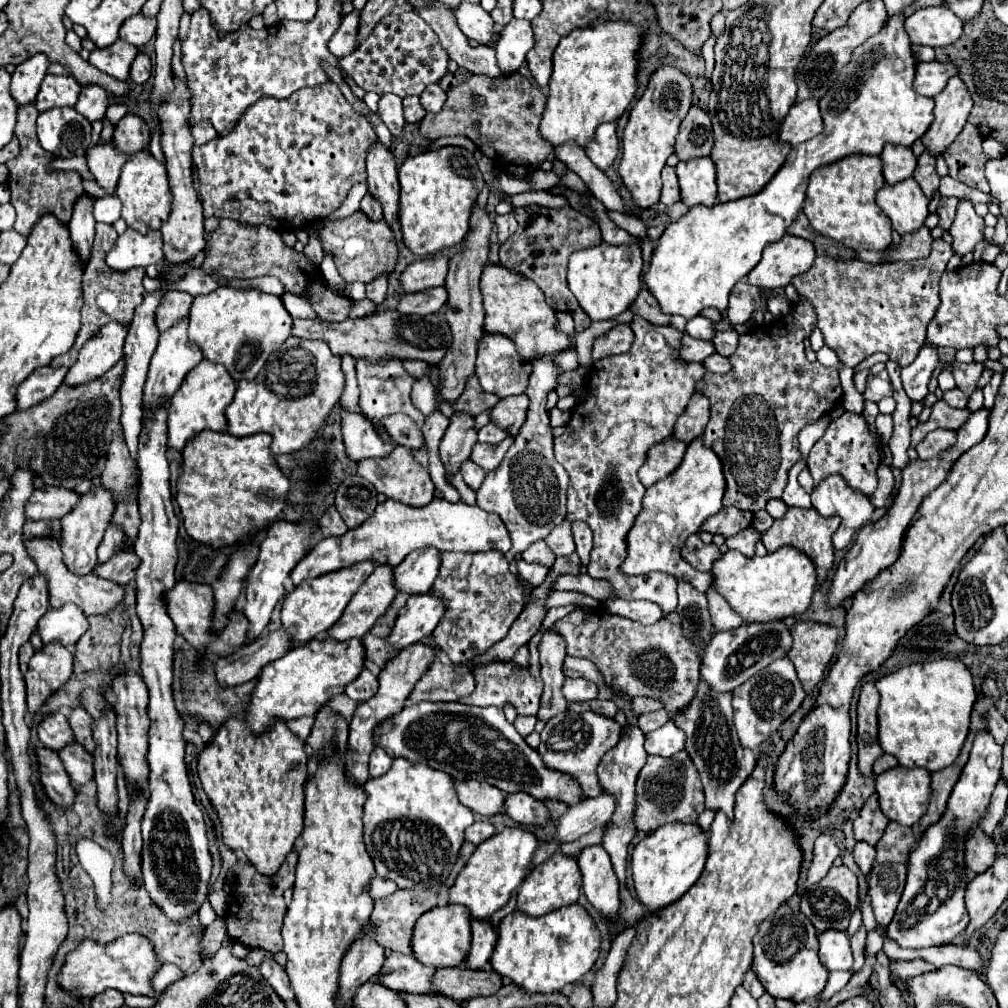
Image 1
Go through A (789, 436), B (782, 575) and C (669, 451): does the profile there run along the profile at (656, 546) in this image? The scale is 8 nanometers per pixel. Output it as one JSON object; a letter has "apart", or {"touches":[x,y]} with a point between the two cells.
{"A":{"touches":[721,467]},"B":{"touches":[712,579]},"C":{"touches":[672,472]}}

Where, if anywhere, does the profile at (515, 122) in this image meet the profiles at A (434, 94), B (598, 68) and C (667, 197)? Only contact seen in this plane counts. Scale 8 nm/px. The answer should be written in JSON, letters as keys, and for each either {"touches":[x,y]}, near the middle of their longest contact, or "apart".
{"A":{"touches":[441,107]},"B":{"touches":[539,125]},"C":"apart"}

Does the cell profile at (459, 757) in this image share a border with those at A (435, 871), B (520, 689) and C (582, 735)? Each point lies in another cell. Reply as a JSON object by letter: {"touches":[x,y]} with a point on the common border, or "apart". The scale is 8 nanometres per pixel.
{"A":{"touches":[416,762]},"B":{"touches":[481,706]},"C":{"touches":[562,771]}}

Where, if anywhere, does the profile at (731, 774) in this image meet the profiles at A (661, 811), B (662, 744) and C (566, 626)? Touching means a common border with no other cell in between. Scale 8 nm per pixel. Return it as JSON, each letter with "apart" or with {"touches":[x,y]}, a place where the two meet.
{"A":{"touches":[699,776]},"B":{"touches":[682,731]},"C":{"touches":[691,699]}}

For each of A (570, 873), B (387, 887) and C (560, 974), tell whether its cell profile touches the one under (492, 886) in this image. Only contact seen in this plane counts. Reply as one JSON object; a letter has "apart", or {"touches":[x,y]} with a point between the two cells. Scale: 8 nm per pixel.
{"A":{"touches":[524,878]},"B":"apart","C":{"touches":[479,918]}}

